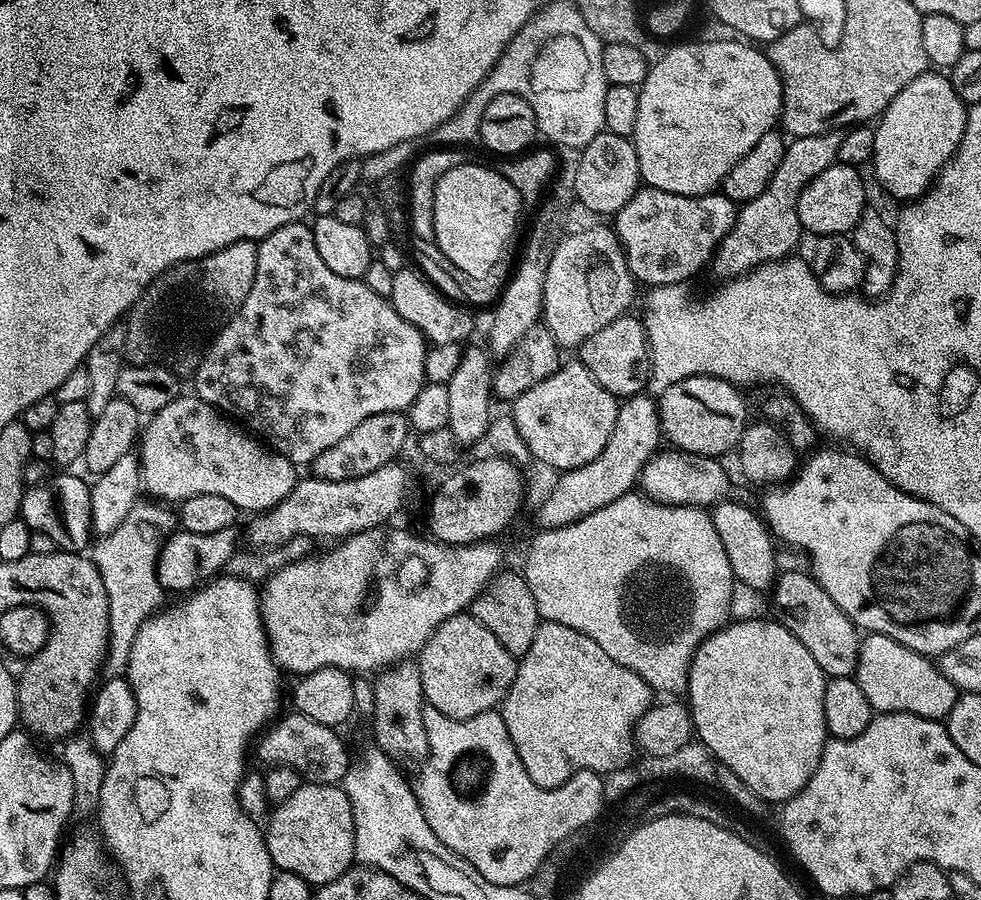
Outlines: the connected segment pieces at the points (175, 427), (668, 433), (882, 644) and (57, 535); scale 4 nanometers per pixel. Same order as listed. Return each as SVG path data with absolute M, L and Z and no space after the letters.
M181 394L170 406L162 406L143 425L138 440L140 479L149 497L160 502L179 502L194 498L194 494L218 494L234 502L237 510L259 514L267 512L290 494L298 479L297 467L286 457L265 446L239 423L225 416L219 408L202 402L195 394Z
M691 376L686 378L682 382L674 382L674 386L670 386L665 392L659 393L658 396L658 407L660 409L660 431L662 433L663 439L668 440L673 449L679 450L689 456L711 456L713 458L723 457L723 452L728 452L737 447L742 438L746 425L749 423L750 417L748 417L748 408L744 405L744 400L740 397L741 389L737 385L732 384L728 380L719 380L713 376Z
M868 634L860 642L854 679L858 686L862 686L866 702L870 702L877 713L909 712L922 718L943 721L955 704L958 689L928 658L925 653L910 650L889 636Z
M55 476L40 484L25 487L19 519L25 520L33 532L41 532L54 538L57 549L83 553L94 536L90 510L92 489L89 481L84 481L80 476Z

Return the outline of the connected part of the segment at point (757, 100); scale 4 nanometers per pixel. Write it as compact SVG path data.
M740 38L732 39L736 40L700 40L697 44L676 44L657 64L655 61L649 67L644 83L638 89L640 94L638 122L634 122L634 130L630 137L632 143L636 145L641 181L647 187L683 196L707 196L715 193L723 185L726 174L730 174L734 162L738 162L738 158L742 158L742 154L748 153L756 145L758 138L762 138L762 134L773 131L777 127L780 111L784 105L784 87L780 81L780 75L770 62L767 51L760 49L759 52L756 49L759 47L755 43L745 42Z

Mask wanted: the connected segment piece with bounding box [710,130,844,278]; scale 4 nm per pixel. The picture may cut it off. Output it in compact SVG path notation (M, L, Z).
M823 132L820 136L797 136L787 141L782 162L774 178L770 178L770 186L758 194L750 202L739 205L736 221L716 247L716 254L712 258L711 271L716 271L720 278L745 276L760 264L769 264L775 260L793 255L797 251L796 243L802 237L802 229L798 222L798 198L800 191L809 184L822 170L837 163L838 146L842 146L844 132Z

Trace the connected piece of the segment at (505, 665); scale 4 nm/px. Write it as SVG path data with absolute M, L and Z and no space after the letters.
M461 614L446 618L446 622L436 627L434 634L430 634L424 647L420 649L418 663L427 707L446 714L446 718L451 720L465 720L483 712L499 709L503 705L516 677L518 660L508 653L506 646L502 646L498 638L494 638L494 634L490 634L490 630L486 630L486 626L482 626L482 622L475 620L471 614Z

